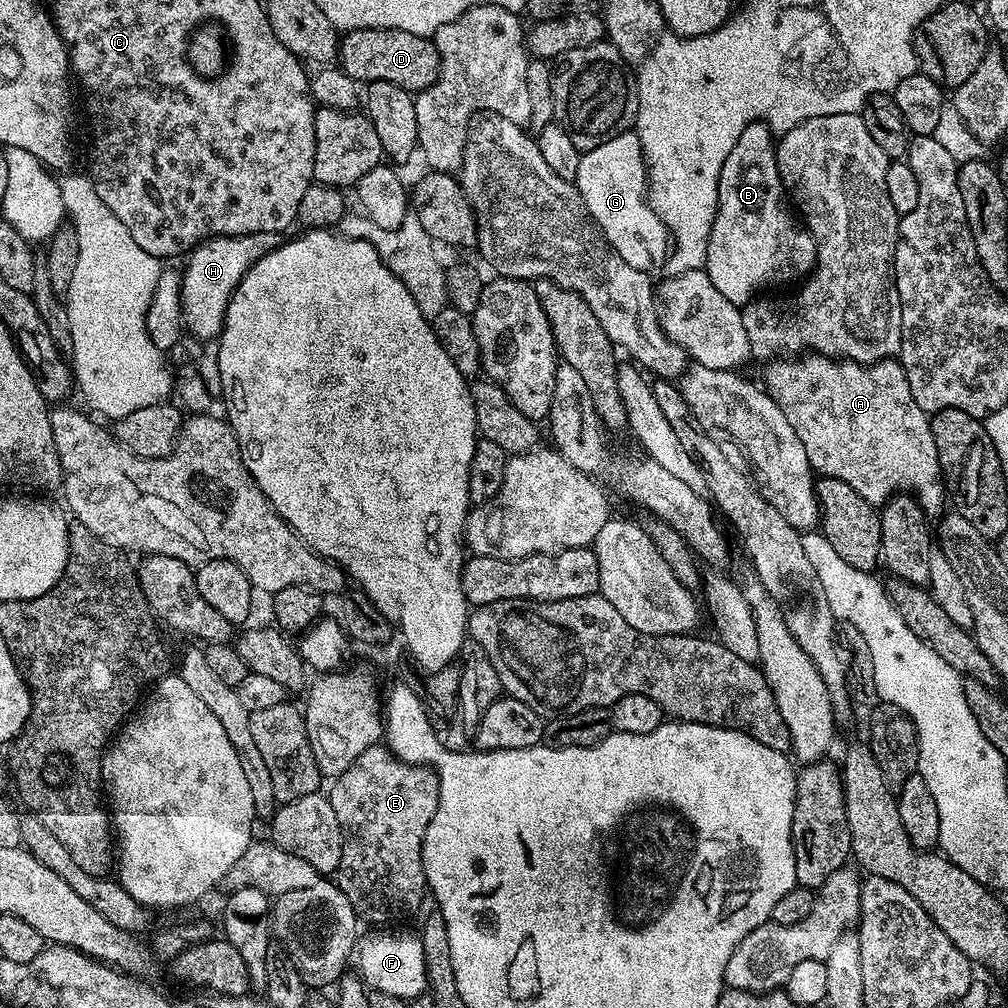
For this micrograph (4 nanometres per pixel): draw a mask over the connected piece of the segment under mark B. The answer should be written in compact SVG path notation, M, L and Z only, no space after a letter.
M763 122L748 124L746 130L742 130L739 135L738 142L734 142L734 150L726 154L726 162L720 171L718 206L706 246L703 269L708 273L710 282L714 282L715 288L721 292L722 298L734 305L743 306L748 301L757 299L763 293L760 292L763 288L768 288L771 284L788 284L799 276L807 277L815 266L816 237L798 223L790 207L790 200L776 165L774 133Z

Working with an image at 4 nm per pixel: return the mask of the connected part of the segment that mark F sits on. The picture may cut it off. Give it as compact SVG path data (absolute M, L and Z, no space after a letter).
M376 928L359 939L356 947L356 963L365 985L380 993L394 994L403 1000L423 995L427 991L425 959L419 933L408 930Z

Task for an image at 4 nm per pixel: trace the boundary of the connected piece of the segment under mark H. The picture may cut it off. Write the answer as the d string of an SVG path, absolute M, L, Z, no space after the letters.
M255 232L241 236L214 236L187 253L188 265L182 268L180 278L180 314L183 327L200 342L212 342L224 329L224 315L230 298L258 258L270 254L282 243L281 233Z

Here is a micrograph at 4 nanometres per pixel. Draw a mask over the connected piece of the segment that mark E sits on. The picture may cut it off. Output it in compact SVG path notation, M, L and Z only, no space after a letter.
M378 743L362 750L352 765L331 784L332 789L327 789L326 795L330 806L334 806L342 834L342 858L334 873L334 883L346 894L357 917L361 921L369 920L372 926L384 926L389 923L387 920L416 914L428 888L422 850L426 830L434 818L434 810L438 810L440 779L431 768L410 764L383 743Z

